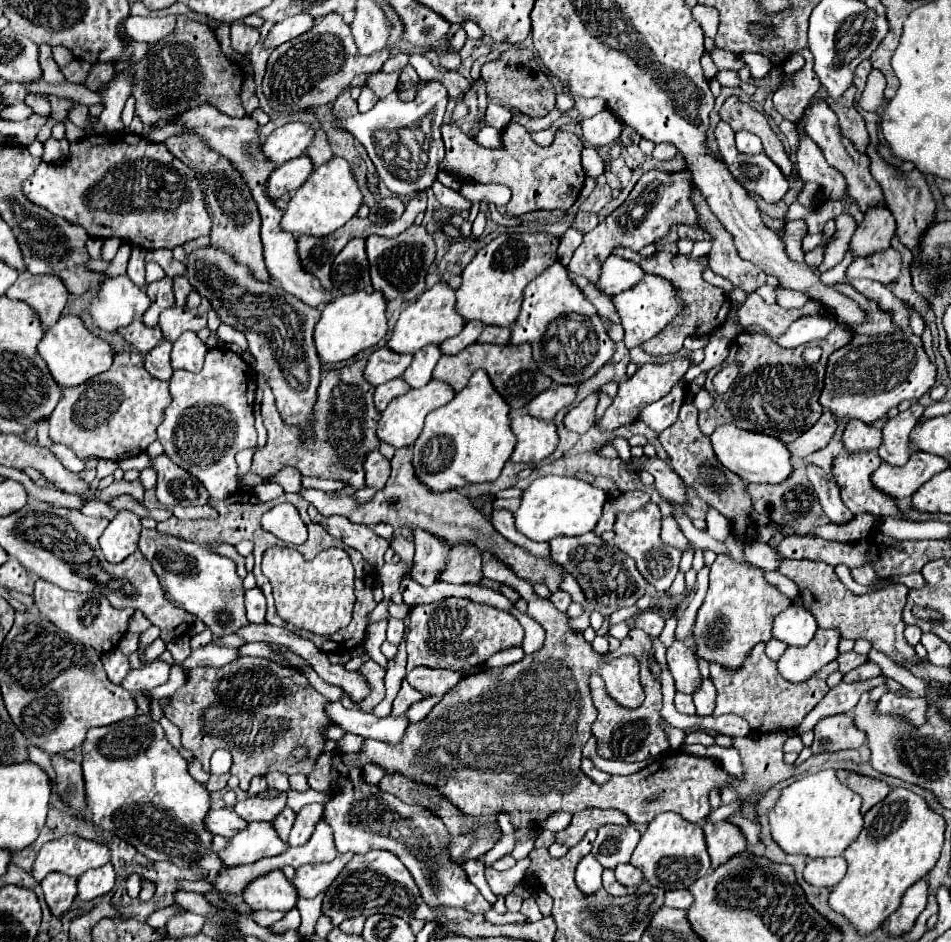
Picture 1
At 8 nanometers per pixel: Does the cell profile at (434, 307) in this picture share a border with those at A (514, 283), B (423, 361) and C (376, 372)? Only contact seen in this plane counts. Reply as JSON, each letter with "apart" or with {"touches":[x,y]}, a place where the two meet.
{"A":{"touches":[455,308]},"B":{"touches":[426,345]},"C":{"touches":[397,352]}}

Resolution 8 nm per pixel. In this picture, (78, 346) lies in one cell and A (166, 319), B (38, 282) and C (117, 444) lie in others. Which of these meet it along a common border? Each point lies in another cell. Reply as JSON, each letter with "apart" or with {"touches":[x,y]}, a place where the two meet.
{"A":"apart","B":{"touches":[54,323]},"C":{"touches":[93,376]}}

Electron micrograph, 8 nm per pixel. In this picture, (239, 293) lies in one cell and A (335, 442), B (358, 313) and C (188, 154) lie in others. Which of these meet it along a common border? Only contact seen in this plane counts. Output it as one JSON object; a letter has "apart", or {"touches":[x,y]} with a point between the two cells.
{"A":{"touches":[282,417]},"B":{"touches":[312,337]},"C":{"touches":[239,263]}}

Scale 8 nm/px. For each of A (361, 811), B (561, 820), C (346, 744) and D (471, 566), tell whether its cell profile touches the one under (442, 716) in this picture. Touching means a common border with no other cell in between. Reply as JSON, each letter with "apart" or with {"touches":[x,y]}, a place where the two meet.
{"A":{"touches":[347,764]},"B":{"touches":[554,813]},"C":{"touches":[355,751]},"D":{"touches":[482,566]}}

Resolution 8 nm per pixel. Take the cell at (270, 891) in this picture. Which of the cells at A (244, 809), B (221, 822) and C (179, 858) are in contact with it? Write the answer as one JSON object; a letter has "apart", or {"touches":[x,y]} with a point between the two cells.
{"A":"apart","B":"apart","C":"apart"}

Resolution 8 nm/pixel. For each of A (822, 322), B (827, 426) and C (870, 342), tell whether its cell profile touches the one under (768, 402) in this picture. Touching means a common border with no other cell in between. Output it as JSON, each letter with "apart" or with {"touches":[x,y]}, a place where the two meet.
{"A":{"touches":[786,348]},"B":{"touches":[808,429]},"C":{"touches":[825,371]}}

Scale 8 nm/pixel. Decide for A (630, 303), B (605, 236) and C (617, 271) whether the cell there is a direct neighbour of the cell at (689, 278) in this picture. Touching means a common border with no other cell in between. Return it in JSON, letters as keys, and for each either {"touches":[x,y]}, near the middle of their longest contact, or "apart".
{"A":{"touches":[678,296]},"B":{"touches":[624,248]},"C":{"touches":[631,261]}}

